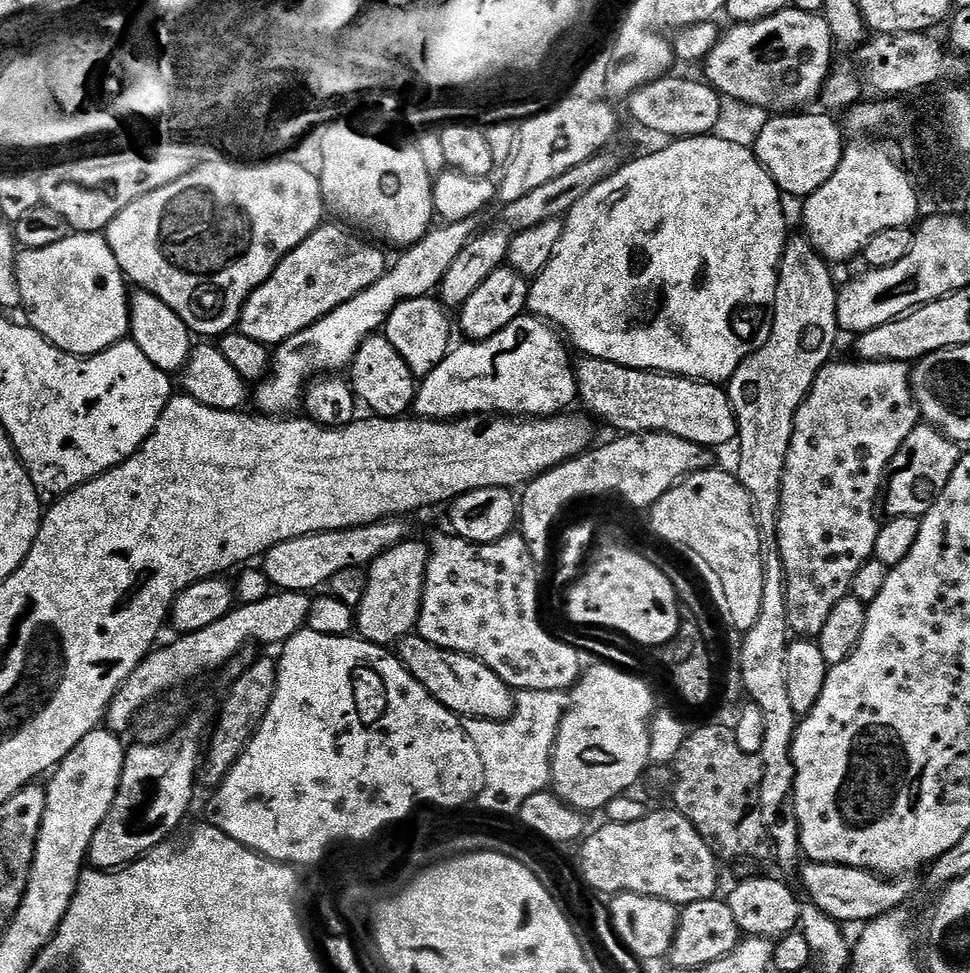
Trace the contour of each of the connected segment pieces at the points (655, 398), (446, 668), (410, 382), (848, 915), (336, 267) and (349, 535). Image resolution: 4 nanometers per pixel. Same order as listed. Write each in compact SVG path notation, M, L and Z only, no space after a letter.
M584 358L581 361L575 365L579 403L584 403L597 421L605 420L610 427L617 428L617 433L665 432L709 450L736 440L736 415L721 385L692 380L689 376L671 376L669 372L627 368L609 360Z
M419 634L405 636L403 640L399 641L398 655L400 661L404 663L405 670L439 704L446 706L461 718L471 718L474 720L509 720L512 712L516 709L516 698L513 689L509 688L506 682L502 682L502 678L498 678L498 674L494 674L494 670L490 670L490 666L486 666L480 660L475 660L472 656L442 650L438 646L426 642Z
M382 334L368 336L360 344L350 365L350 383L356 399L361 405L369 408L369 413L385 418L400 418L404 412L416 403L418 376L415 376L413 365L407 364L390 346L390 342Z
M819 862L805 863L800 870L800 880L808 891L807 899L844 926L849 926L848 924L854 923L855 920L867 922L907 905L908 895L912 892L913 877L908 874L889 878L867 872L864 868Z
M325 222L316 228L306 242L282 258L265 284L248 295L238 321L242 335L260 344L279 346L383 278L386 263L383 254L375 248L377 245L336 224Z
M389 518L379 520L377 524L364 524L361 528L347 528L337 532L315 532L302 538L290 538L286 542L278 542L278 546L268 549L262 557L262 567L266 578L271 582L273 589L282 592L303 592L311 593L311 588L323 589L330 578L338 570L346 570L346 566L355 568L364 568L378 559L387 548L392 548L405 539L404 532L405 521L400 518Z

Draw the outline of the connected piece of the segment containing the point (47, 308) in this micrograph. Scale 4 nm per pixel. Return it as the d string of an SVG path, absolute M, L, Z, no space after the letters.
M65 234L54 246L17 251L16 285L28 327L71 356L93 356L129 335L129 285L103 235Z

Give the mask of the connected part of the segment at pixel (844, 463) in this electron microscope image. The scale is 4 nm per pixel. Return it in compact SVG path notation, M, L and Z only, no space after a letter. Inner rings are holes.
M837 359L835 362L829 362L816 375L812 389L808 391L808 397L804 399L796 415L794 434L790 442L790 454L784 471L782 506L780 507L780 521L778 522L778 546L786 574L788 626L800 638L818 638L822 634L822 626L826 626L826 621L830 618L830 610L834 610L834 606L838 606L838 602L842 602L842 598L850 595L854 574L858 574L858 570L862 570L862 566L867 560L873 559L876 550L876 535L881 530L881 525L876 524L876 512L878 516L878 501L881 499L880 485L884 482L884 471L888 469L890 458L894 458L894 454L898 454L902 442L906 442L906 438L910 438L910 434L922 420L920 410L916 406L916 400L912 397L912 373L908 364L903 364L897 360L851 359L840 361Z

